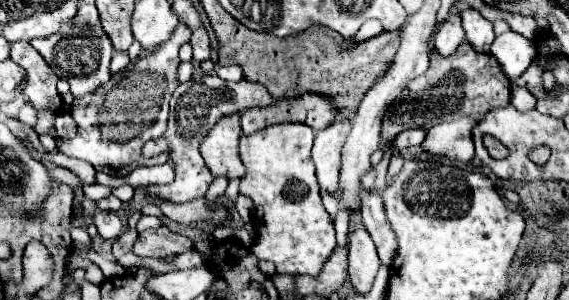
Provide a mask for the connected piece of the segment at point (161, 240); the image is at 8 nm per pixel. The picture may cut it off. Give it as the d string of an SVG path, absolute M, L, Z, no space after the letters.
M157 227L139 233L133 253L137 253L139 257L171 257L185 253L191 247L193 247L191 239L171 233L167 227Z

